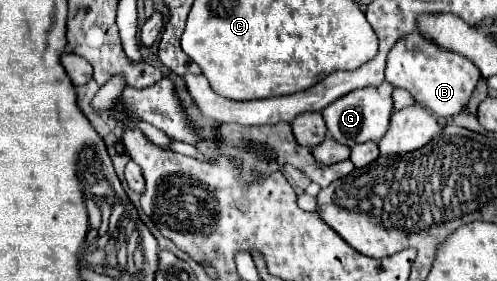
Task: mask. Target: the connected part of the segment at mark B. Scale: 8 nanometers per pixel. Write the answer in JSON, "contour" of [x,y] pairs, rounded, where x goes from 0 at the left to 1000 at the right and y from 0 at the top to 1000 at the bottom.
{"contour":[[[821,125],[821,139],[797,153],[781,196],[777,288],[793,310],[817,317],[853,388],[865,388],[885,416],[922,409],[942,367],[962,281],[962,238],[934,196],[885,181],[869,153],[853,153],[841,125]]]}

